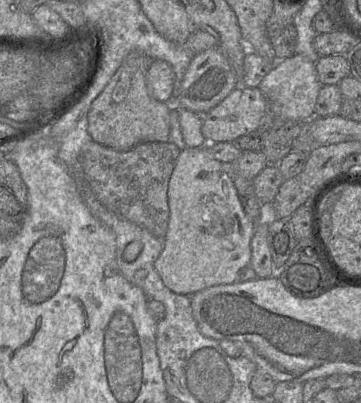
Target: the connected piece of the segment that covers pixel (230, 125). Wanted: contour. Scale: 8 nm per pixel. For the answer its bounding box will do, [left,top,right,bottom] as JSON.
[202,87,267,143]

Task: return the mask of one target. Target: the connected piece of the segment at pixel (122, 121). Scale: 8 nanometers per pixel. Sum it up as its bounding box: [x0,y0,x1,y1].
[88,51,169,151]

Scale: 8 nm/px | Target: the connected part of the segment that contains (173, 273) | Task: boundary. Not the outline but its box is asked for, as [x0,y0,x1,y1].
[154,147,255,297]

